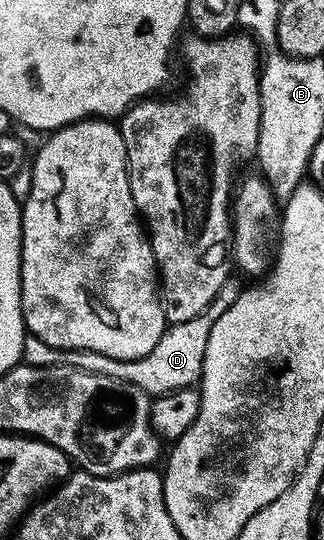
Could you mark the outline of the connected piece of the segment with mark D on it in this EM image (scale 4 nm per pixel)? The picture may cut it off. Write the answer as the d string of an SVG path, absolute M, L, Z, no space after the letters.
M230 278L222 282L218 294L214 294L212 301L194 318L186 322L168 324L160 333L158 342L150 354L146 354L137 360L115 360L106 354L88 352L82 350L68 350L66 348L52 348L46 342L42 342L31 334L24 338L23 363L30 366L74 366L78 370L86 370L90 374L106 374L110 378L118 378L122 382L130 382L138 386L149 397L167 396L174 390L191 388L199 385L200 375L204 372L204 359L208 356L208 343L213 343L214 333L217 331L222 314L234 306L234 302L240 297L242 284L236 278Z

